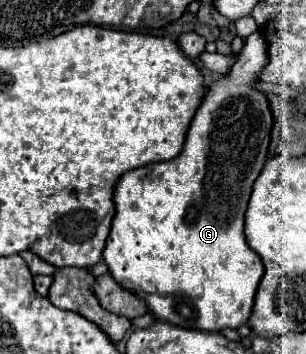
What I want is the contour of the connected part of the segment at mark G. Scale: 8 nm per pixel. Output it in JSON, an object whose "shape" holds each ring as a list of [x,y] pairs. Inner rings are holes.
{"shape":[[[254,31],[238,53],[234,67],[216,79],[196,109],[178,157],[132,169],[114,185],[114,219],[102,253],[110,275],[132,293],[140,295],[156,319],[198,331],[236,329],[250,317],[256,287],[264,275],[262,259],[250,249],[244,235],[244,215],[252,183],[260,175],[274,115],[264,91],[256,89],[258,75],[268,63],[266,39]]]}

